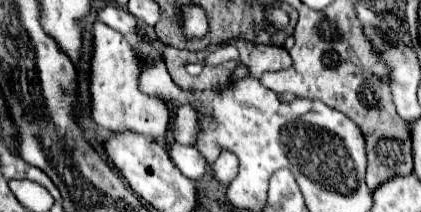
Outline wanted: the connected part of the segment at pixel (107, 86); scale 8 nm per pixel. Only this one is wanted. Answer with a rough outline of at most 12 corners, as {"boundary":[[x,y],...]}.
{"boundary":[[93,22],[91,118],[163,138],[169,108],[139,92],[133,46]]}

